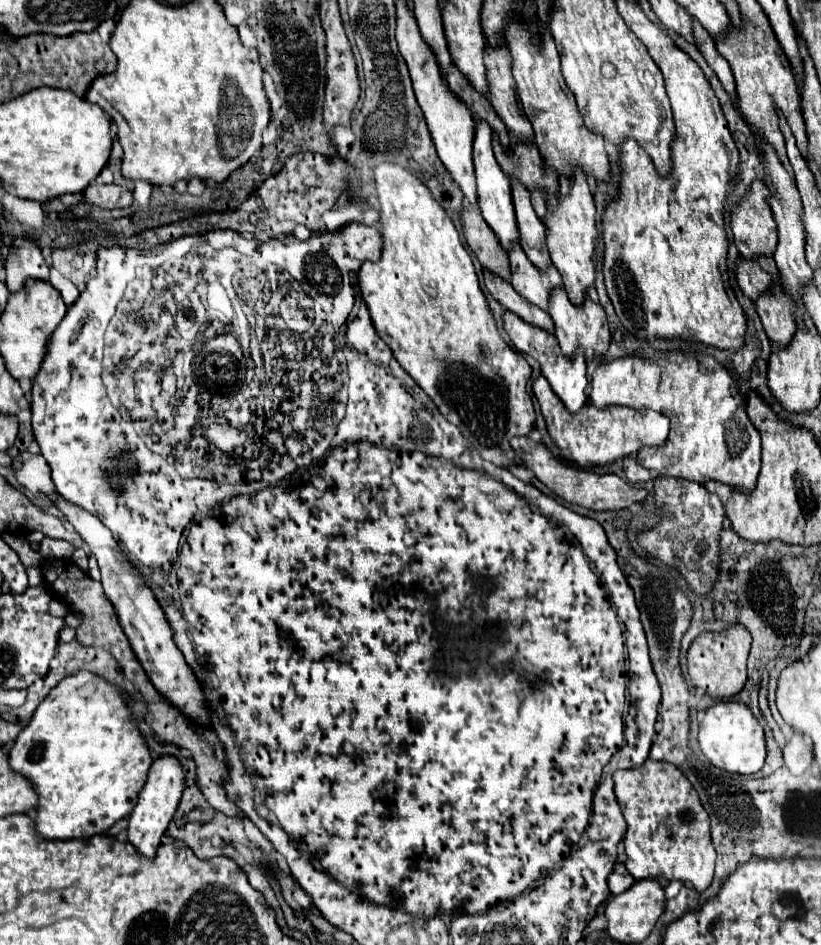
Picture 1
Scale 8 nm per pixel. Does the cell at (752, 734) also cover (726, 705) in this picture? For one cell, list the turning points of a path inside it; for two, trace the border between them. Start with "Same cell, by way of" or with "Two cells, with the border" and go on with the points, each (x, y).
Same cell, by way of (735, 723)

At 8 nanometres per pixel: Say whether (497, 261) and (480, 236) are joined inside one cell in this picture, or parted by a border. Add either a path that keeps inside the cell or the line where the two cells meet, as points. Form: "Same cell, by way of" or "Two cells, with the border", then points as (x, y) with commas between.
Same cell, by way of (491, 248)

